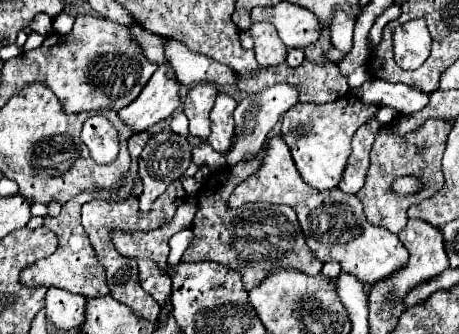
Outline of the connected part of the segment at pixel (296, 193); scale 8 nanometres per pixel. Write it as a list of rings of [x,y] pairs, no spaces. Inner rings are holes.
[[[274,136],[268,140],[260,170],[240,182],[230,196],[232,208],[238,208],[246,202],[270,202],[292,206],[298,214],[298,222],[312,254],[320,262],[338,262],[344,272],[358,276],[358,280],[366,286],[374,286],[378,280],[384,280],[386,276],[398,272],[398,268],[404,268],[410,256],[396,234],[366,222],[362,204],[356,196],[344,194],[340,188],[330,188],[326,192],[308,188],[308,184],[304,184],[304,180],[300,178],[290,148],[282,140],[282,136]]]

